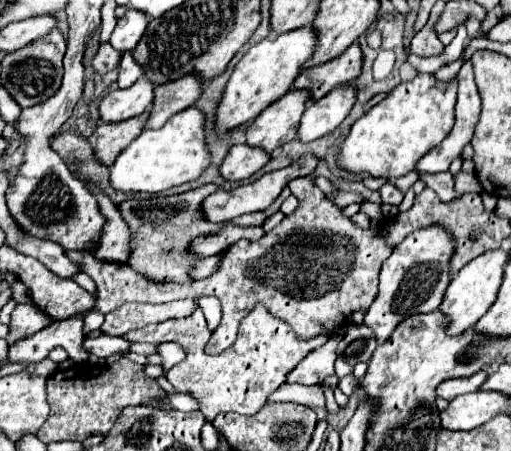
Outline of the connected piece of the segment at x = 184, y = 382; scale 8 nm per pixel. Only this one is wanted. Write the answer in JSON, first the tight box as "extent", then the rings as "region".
{"extent":[124,305,330,421],"region":[[[254,305],[254,309],[240,321],[238,339],[232,347],[222,351],[220,355],[206,355],[204,345],[208,341],[210,331],[206,329],[206,319],[202,315],[202,309],[196,307],[192,315],[184,319],[168,319],[160,325],[146,325],[142,329],[134,329],[124,335],[124,339],[136,343],[159,344],[174,341],[182,345],[186,359],[174,365],[168,373],[168,381],[182,391],[194,393],[198,401],[202,403],[200,409],[206,417],[206,421],[212,421],[218,413],[234,411],[242,415],[254,415],[268,399],[272,391],[276,391],[282,383],[286,373],[296,367],[310,351],[324,345],[330,335],[318,335],[310,341],[298,341],[294,337],[294,331],[278,317],[274,317],[264,305]]]}

